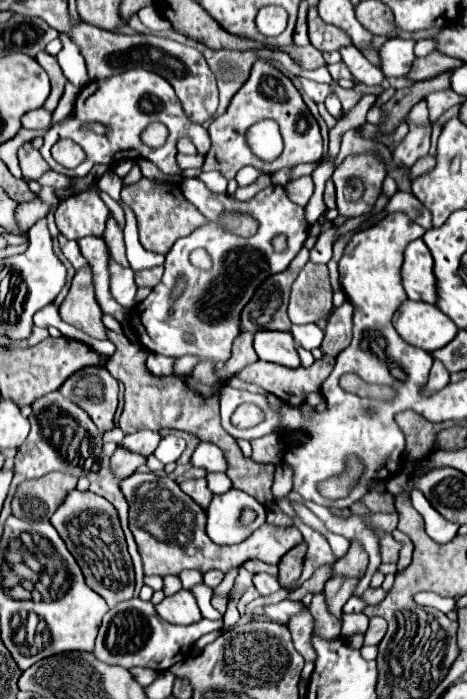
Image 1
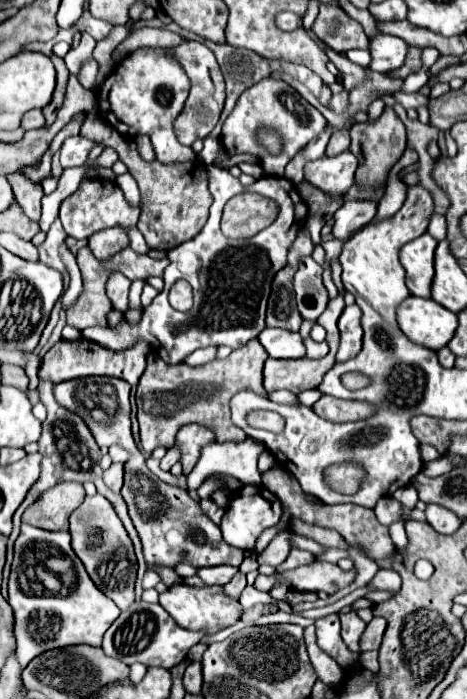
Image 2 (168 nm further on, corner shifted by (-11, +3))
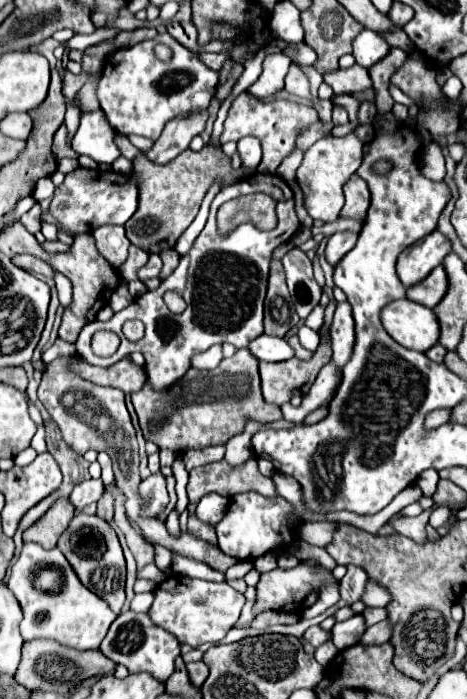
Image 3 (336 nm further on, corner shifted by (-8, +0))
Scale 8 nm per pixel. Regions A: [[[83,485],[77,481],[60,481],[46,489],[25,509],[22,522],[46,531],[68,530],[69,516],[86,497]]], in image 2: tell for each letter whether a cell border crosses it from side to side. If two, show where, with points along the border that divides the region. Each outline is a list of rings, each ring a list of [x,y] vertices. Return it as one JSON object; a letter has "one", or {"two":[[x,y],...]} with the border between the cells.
{"A":"one"}

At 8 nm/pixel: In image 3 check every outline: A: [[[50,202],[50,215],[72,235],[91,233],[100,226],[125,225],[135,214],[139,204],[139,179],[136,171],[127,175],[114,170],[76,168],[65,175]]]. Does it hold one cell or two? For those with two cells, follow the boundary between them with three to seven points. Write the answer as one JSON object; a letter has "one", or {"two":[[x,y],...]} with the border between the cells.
{"A":"one"}

